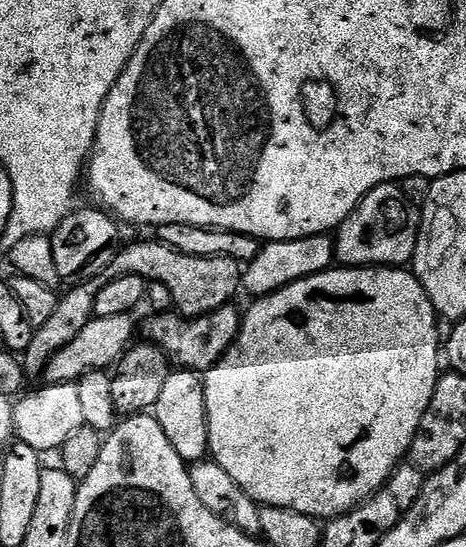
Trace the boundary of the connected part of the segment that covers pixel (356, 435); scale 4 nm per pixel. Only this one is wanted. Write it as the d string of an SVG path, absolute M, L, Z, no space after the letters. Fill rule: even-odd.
M365 266L363 268L329 268L323 270L320 274L315 274L309 278L298 280L294 284L290 284L286 288L276 290L273 294L267 294L265 298L255 299L251 303L253 306L243 311L240 331L236 337L236 342L227 352L217 366L211 366L203 375L204 395L206 396L206 412L208 413L208 449L211 457L226 472L230 472L230 476L236 482L237 486L258 504L266 506L277 506L278 508L290 508L302 512L306 516L317 520L331 520L338 518L342 514L348 514L351 510L361 506L367 498L373 498L379 490L388 484L388 478L396 470L397 466L403 462L404 457L408 454L408 450L412 446L412 441L416 439L418 428L422 424L422 416L426 412L426 408L430 404L430 400L434 396L434 388L436 381L439 380L442 373L442 330L436 327L438 323L438 315L436 309L432 306L432 301L426 296L426 292L422 288L422 284L417 280L415 274L408 268L393 268L391 266Z

